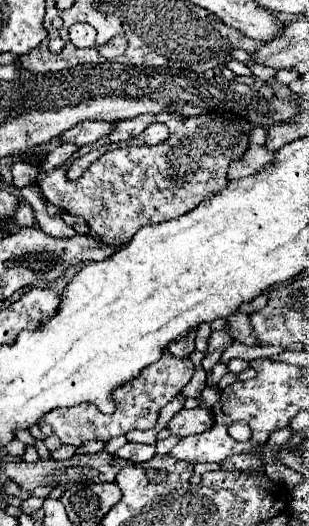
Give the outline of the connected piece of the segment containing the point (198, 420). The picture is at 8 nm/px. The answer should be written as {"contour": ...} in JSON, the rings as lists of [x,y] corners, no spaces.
{"contour":[[[182,408],[168,422],[166,428],[178,436],[190,436],[190,434],[200,434],[200,432],[208,430],[212,424],[214,424],[214,416],[210,410],[206,410],[206,408],[192,408],[192,410]]]}

